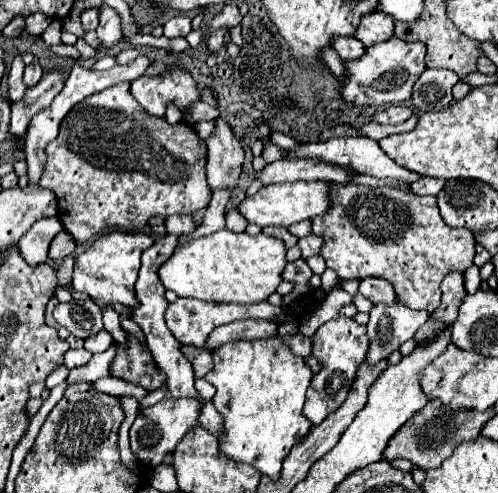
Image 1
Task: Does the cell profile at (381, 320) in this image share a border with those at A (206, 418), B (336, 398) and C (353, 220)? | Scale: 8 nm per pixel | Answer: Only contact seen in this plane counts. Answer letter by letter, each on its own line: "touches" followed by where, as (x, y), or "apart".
A: apart
B: touches (368, 343)
C: touches (411, 308)

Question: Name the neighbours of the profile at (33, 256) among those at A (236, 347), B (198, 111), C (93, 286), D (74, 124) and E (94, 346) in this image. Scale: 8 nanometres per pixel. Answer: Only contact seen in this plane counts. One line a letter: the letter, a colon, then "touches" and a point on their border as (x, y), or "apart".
A: apart
B: apart
C: apart
D: touches (60, 220)
E: apart

